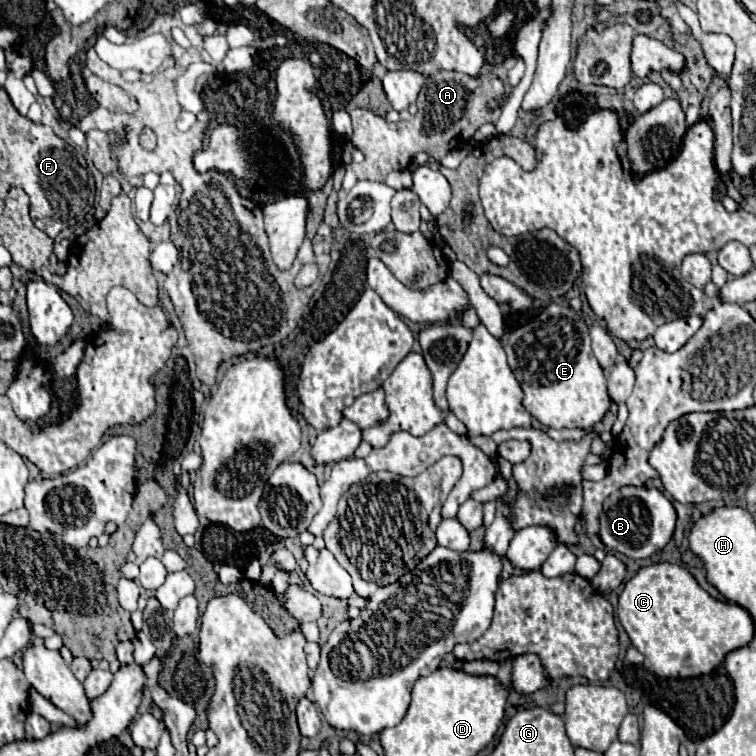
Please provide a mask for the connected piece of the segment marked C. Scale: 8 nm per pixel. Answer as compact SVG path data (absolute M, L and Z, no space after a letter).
M654 563L654 565L640 567L640 569L632 575L632 579L626 581L626 585L624 585L624 589L622 589L620 597L618 597L618 609L616 609L616 611L618 611L618 621L620 621L620 625L624 627L624 631L628 633L632 645L644 655L644 661L642 661L644 669L650 671L650 673L654 673L654 675L658 675L658 677L698 677L698 675L706 675L706 673L710 673L712 669L716 669L716 667L722 663L722 659L724 659L730 651L734 651L734 649L738 649L738 647L744 647L744 645L750 643L750 639L754 637L754 623L752 623L750 613L748 613L744 607L738 607L736 603L716 601L714 597L710 597L710 595L696 583L696 579L694 579L684 567L672 565L672 563Z

